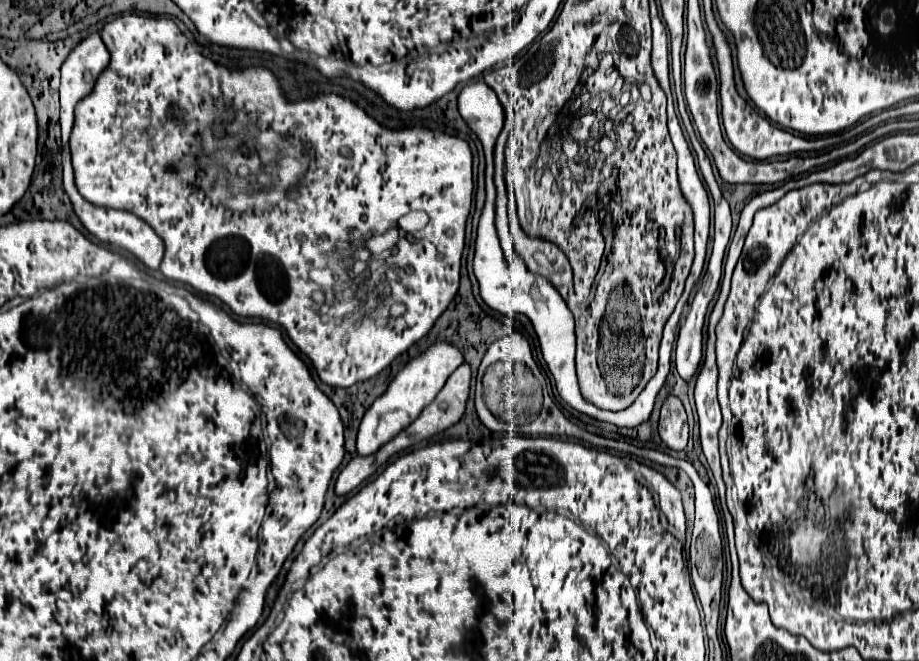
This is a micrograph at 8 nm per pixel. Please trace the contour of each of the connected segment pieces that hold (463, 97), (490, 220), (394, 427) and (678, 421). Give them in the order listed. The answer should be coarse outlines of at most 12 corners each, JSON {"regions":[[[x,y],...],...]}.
{"regions":[[[485,81],[461,89],[459,113],[495,149],[505,109]],[[493,163],[473,271],[485,303],[511,315],[507,259],[495,227]],[[437,341],[365,411],[357,453],[403,431],[463,363]],[[669,395],[661,407],[659,437],[683,451],[689,437],[681,399]]]}

